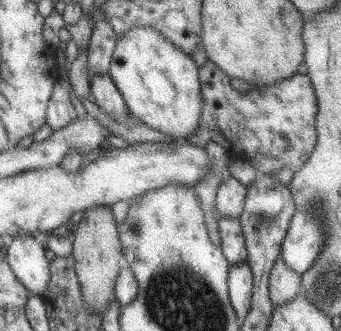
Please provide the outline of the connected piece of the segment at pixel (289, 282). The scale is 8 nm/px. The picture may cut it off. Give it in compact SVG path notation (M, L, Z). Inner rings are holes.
M278 257L270 269L267 288L268 298L270 303L272 303L272 307L274 305L282 305L282 303L290 303L290 300L301 292L300 275L290 269Z

